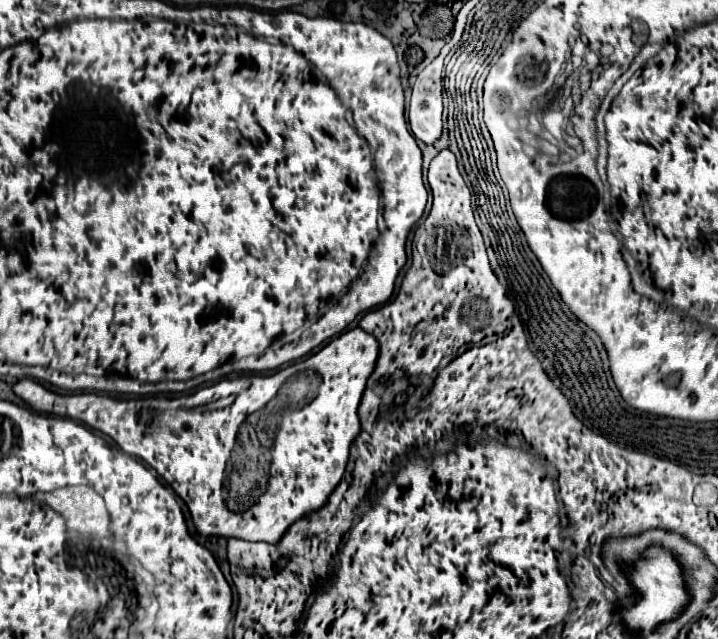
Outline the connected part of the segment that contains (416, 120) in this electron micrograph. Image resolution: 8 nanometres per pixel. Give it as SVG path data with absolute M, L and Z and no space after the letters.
M441 50L439 58L425 66L413 84L409 126L413 130L413 136L425 144L433 144L441 136L441 112L443 112L441 68L445 54L447 52Z

